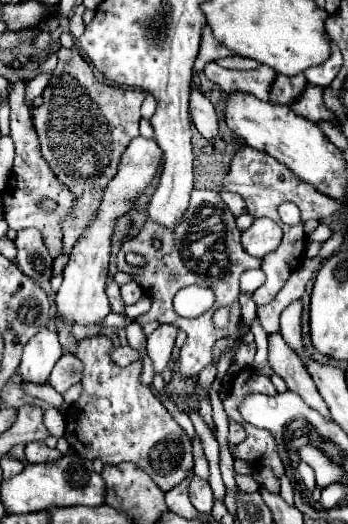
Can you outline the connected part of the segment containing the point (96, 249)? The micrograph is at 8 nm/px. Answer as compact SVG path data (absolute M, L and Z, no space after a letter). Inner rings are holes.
M139 136L129 142L127 150L121 156L117 174L109 180L109 184L103 192L103 200L99 204L95 218L87 224L87 228L79 236L79 240L73 246L73 252L69 256L69 262L63 270L63 284L55 296L57 314L61 314L63 320L75 322L75 324L95 324L111 312L107 294L105 294L105 282L107 282L107 274L109 274L113 228L121 216L129 214L135 208L137 198L153 182L153 178L161 166L161 160L163 160L163 152L159 150L159 146L153 140Z

